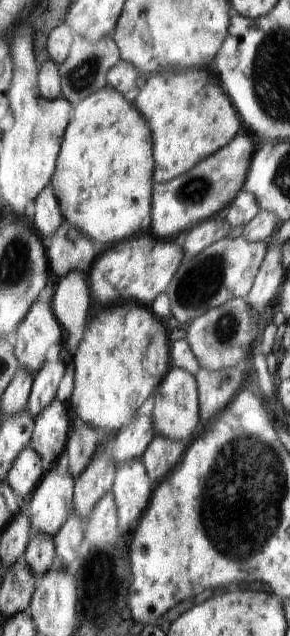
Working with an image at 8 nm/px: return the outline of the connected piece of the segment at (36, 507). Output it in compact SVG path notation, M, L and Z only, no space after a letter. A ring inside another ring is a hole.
M53 467L27 502L33 526L49 536L57 536L76 513L76 478Z

